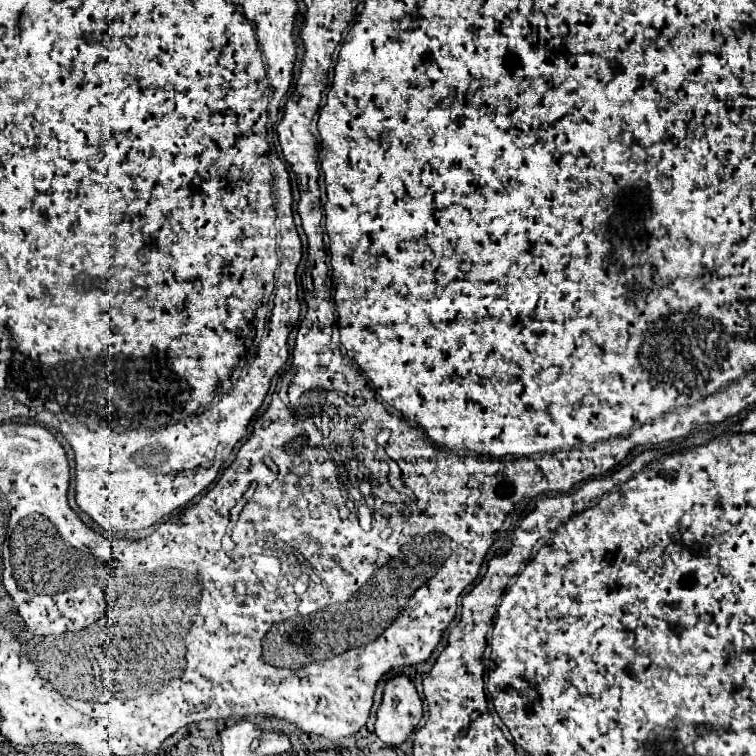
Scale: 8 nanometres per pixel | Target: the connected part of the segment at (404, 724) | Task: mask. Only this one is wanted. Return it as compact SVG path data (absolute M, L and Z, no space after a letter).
M398 674L394 678L390 678L386 682L384 688L384 700L378 708L378 718L376 718L376 736L390 746L400 746L402 742L406 742L406 738L416 730L418 722L422 718L422 700L414 688L414 684L410 682L408 676Z

